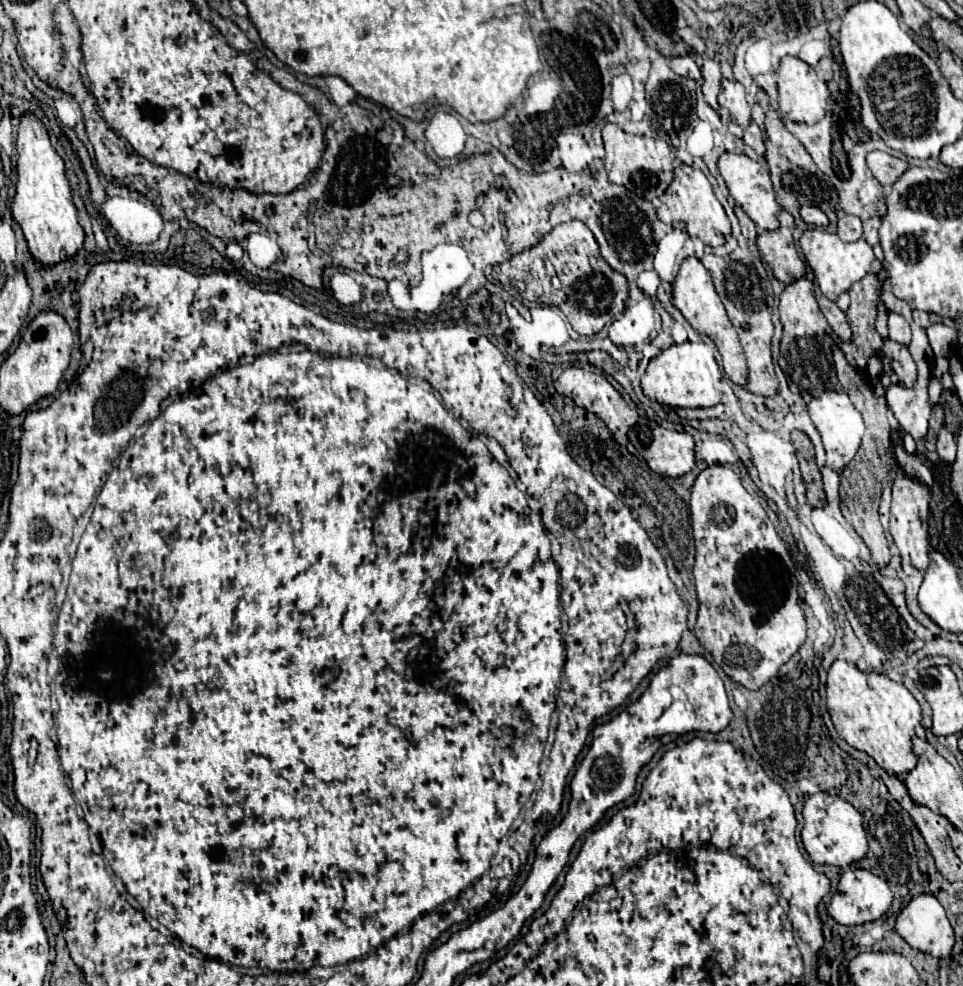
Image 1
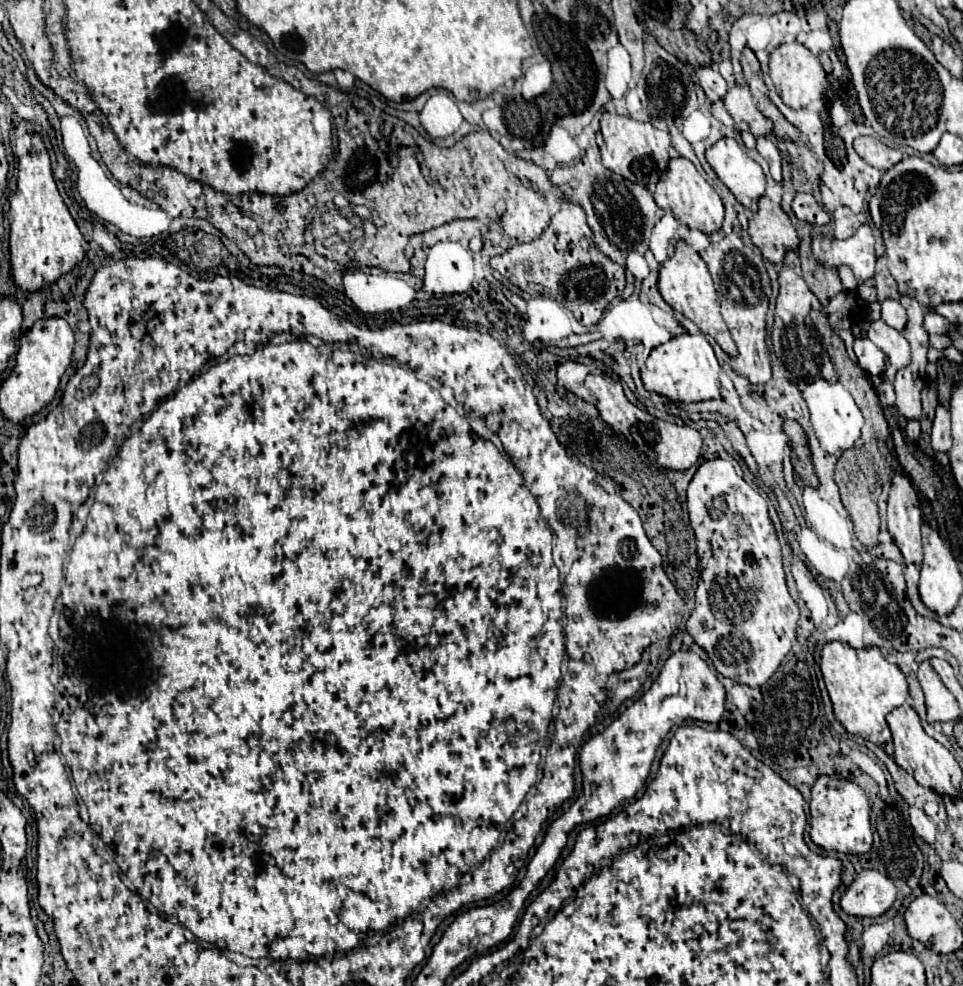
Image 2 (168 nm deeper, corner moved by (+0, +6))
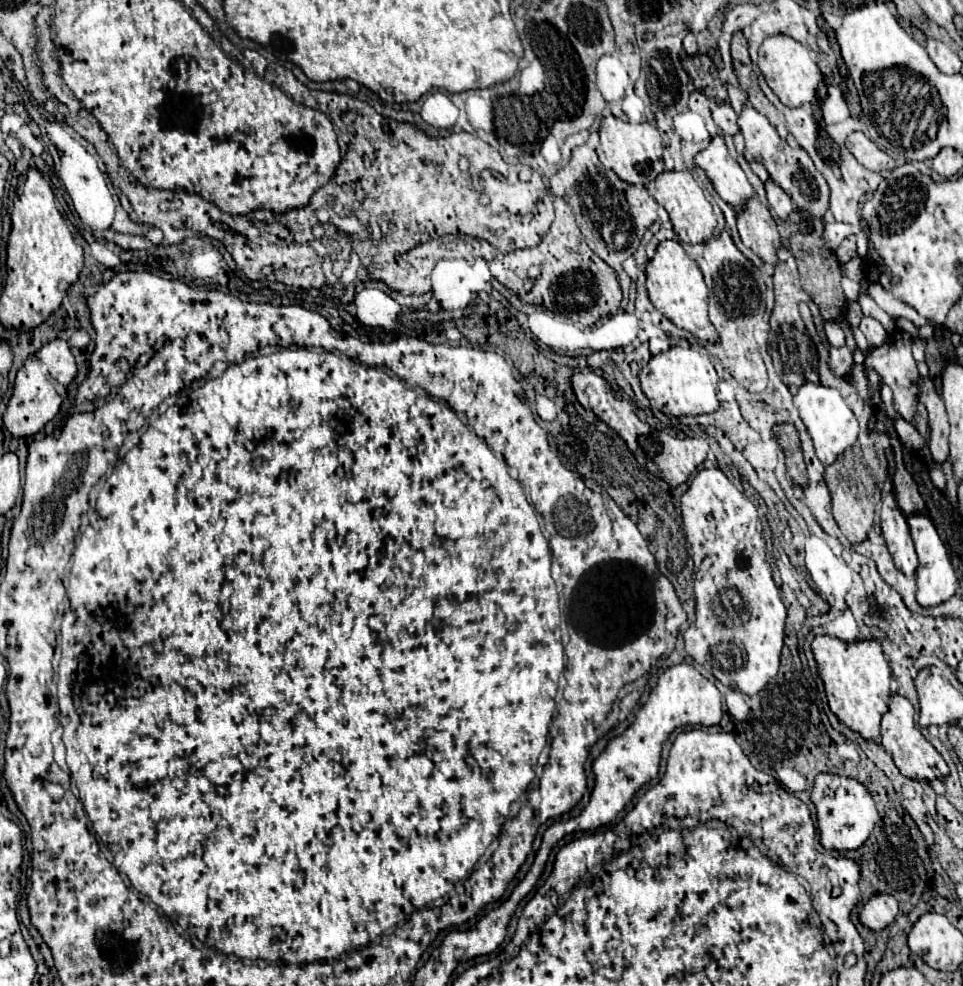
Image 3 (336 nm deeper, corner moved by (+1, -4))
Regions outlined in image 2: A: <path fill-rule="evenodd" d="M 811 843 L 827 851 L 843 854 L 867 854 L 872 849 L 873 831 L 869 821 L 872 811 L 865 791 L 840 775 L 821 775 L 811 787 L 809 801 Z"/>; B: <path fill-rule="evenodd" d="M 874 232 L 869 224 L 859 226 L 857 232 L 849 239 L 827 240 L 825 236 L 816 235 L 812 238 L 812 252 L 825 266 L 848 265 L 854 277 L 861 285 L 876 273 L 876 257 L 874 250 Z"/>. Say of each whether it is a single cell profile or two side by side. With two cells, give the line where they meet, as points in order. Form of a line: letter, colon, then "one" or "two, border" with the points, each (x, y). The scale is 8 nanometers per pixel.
A: one
B: one

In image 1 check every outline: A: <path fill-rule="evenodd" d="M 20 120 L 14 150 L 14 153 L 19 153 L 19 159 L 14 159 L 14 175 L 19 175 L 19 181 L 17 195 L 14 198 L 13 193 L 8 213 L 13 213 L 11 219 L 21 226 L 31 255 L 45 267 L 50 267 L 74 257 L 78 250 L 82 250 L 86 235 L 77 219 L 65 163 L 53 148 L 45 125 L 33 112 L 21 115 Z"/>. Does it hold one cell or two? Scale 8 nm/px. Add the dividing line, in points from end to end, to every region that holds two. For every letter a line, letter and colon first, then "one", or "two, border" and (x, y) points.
A: one

